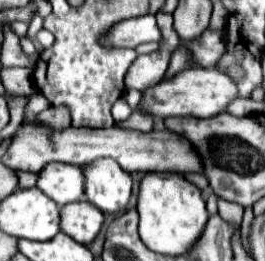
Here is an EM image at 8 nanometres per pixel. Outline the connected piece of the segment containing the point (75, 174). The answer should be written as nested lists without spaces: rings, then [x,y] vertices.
[[[49,163],[41,173],[37,187],[59,207],[83,201],[83,167],[69,163]]]

